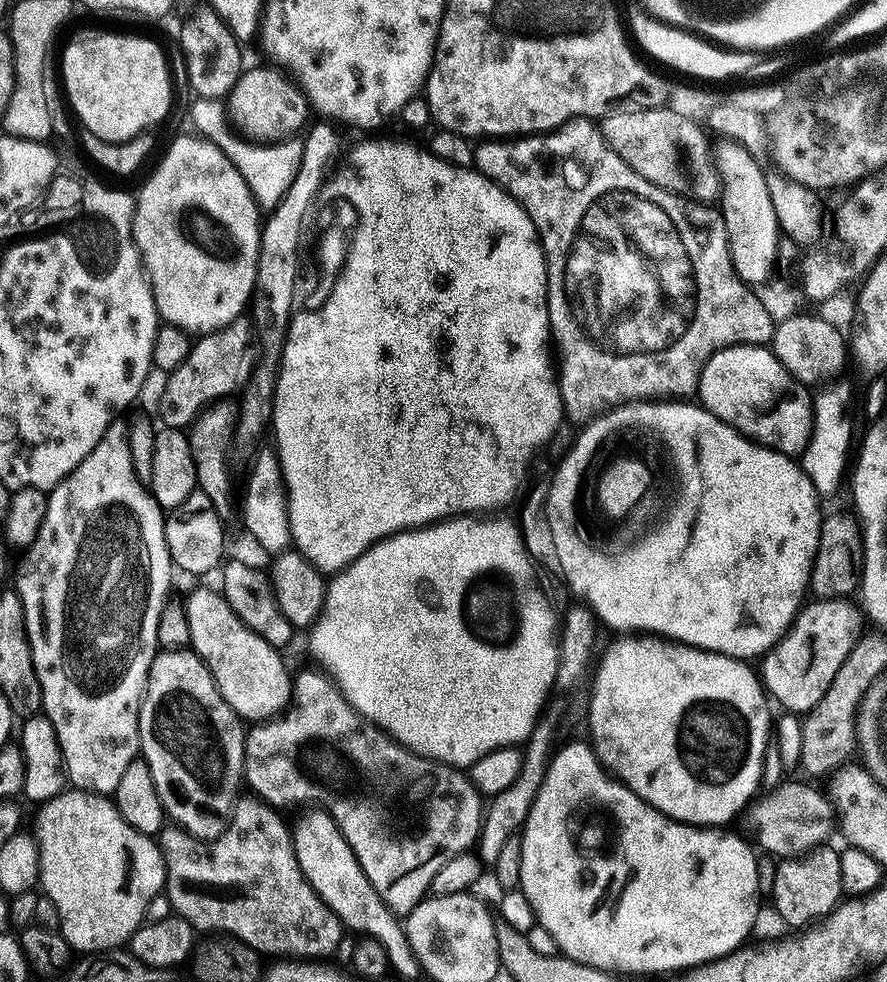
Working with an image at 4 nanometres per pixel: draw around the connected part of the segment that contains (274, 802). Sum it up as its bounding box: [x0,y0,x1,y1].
[244,672,486,909]

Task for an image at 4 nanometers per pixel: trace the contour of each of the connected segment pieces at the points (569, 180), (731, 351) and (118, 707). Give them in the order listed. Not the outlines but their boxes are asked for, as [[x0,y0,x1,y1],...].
[[474,122,628,241],[698,344,814,457],[14,426,174,794]]

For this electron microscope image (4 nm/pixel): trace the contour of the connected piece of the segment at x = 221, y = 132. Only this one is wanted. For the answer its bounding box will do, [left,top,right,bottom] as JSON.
[192,99,304,210]

